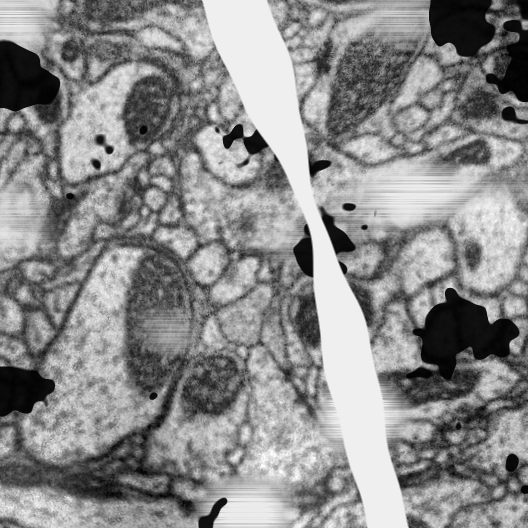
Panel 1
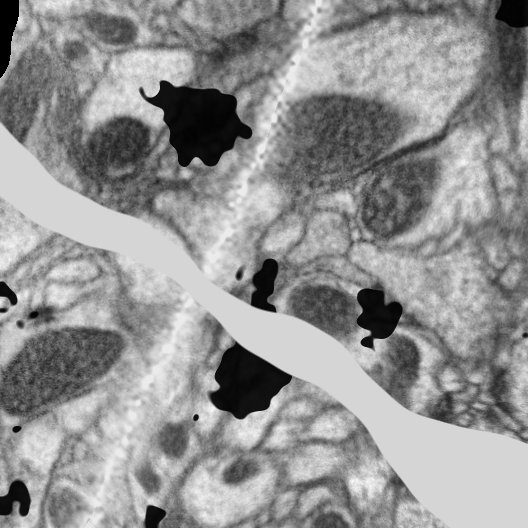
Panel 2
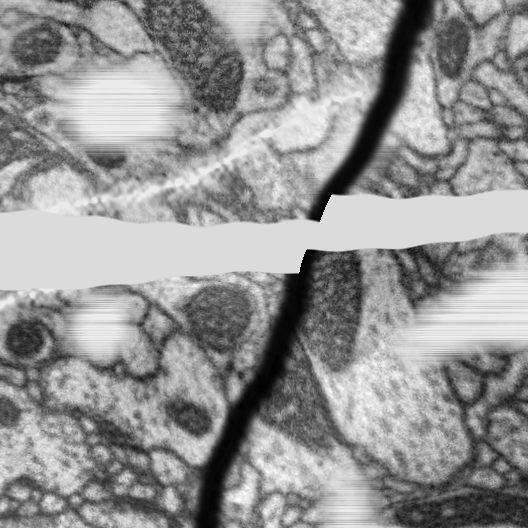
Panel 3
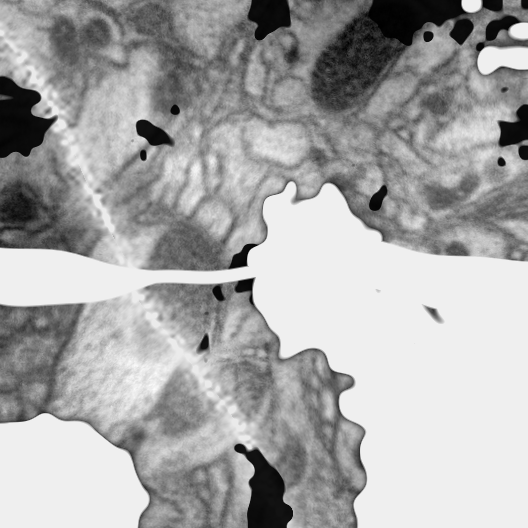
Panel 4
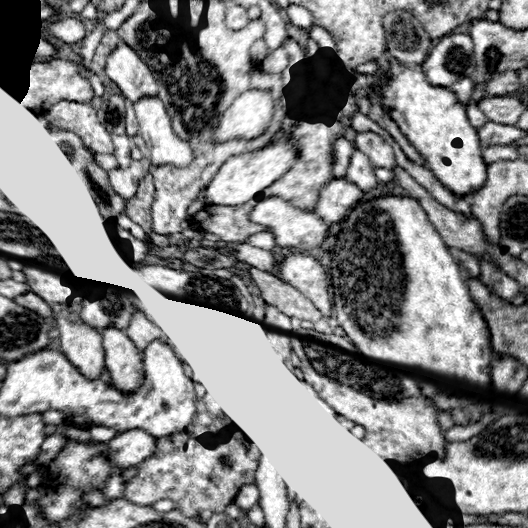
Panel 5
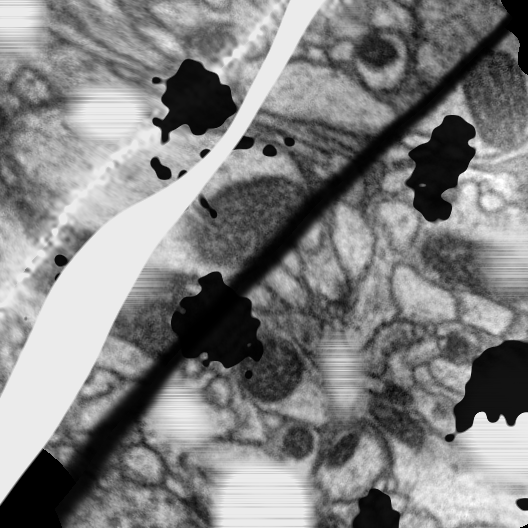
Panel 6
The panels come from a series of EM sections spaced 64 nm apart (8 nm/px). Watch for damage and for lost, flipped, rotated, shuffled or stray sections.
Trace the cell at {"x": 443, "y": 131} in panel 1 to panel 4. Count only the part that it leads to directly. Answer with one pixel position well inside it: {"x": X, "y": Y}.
{"x": 479, "y": 125}

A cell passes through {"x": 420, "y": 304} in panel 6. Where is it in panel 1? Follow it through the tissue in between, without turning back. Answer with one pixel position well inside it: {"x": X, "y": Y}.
{"x": 423, "y": 75}

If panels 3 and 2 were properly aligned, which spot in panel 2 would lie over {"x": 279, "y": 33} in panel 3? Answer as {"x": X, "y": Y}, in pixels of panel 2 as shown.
{"x": 40, "y": 293}

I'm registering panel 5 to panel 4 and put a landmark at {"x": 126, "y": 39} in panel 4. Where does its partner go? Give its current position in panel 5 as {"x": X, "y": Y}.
{"x": 430, "y": 60}

